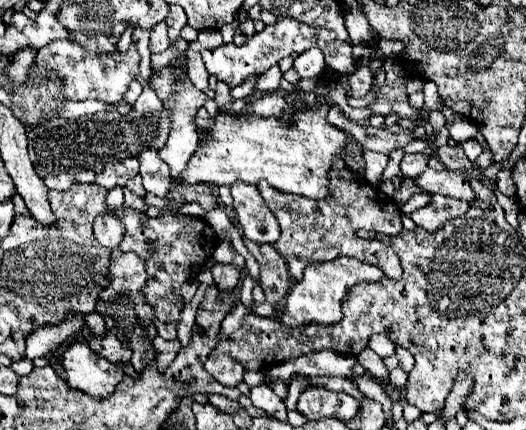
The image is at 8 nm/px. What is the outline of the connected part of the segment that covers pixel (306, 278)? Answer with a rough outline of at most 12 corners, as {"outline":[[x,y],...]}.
{"outline":[[351,258],[309,264],[285,300],[289,328],[335,324],[341,302],[379,268]]}

